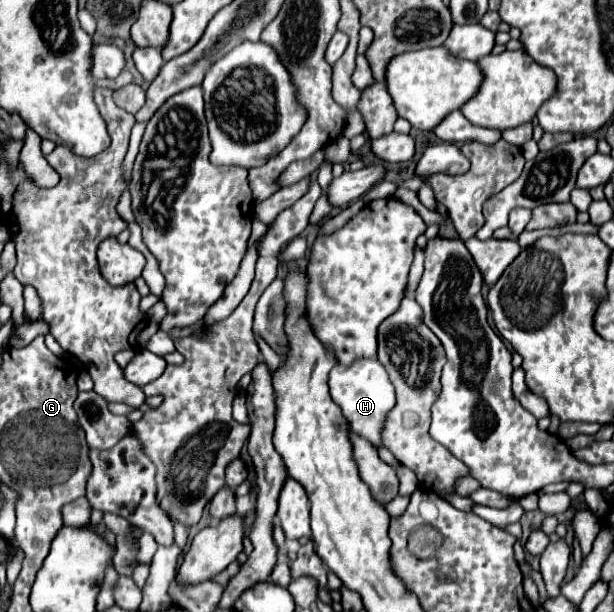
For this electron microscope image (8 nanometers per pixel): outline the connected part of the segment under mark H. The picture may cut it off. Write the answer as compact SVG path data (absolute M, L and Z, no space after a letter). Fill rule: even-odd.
M362 359L354 365L336 365L330 371L328 377L330 397L332 401L342 409L342 415L346 417L350 431L368 439L374 447L382 445L382 429L384 421L388 417L388 411L396 405L394 387L388 381L388 375L378 359Z

